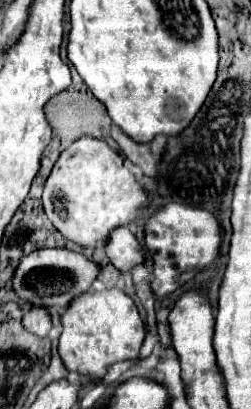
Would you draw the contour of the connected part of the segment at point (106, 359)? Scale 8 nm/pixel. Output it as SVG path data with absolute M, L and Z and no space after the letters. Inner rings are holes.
M119 288L93 290L73 298L69 308L61 314L63 334L59 340L59 356L67 370L103 378L107 368L115 362L139 358L145 338L145 326L133 300Z

